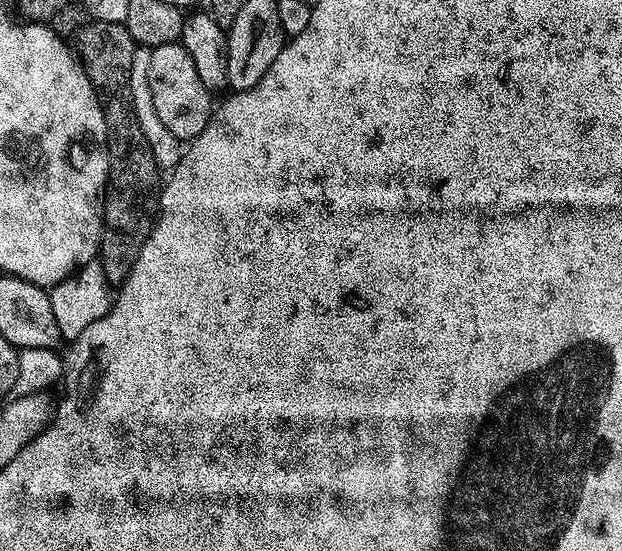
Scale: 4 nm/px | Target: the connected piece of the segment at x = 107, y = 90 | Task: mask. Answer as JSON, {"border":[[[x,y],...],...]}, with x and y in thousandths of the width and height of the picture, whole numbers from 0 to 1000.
{"border":[[[150,36],[124,56],[121,74],[121,96],[130,114],[133,138],[141,145],[148,169],[156,172],[156,191],[169,212],[169,258],[175,263],[175,328],[169,332],[166,347],[166,408],[156,468],[170,514],[188,523],[204,508],[211,486],[223,472],[223,457],[230,457],[236,428],[246,419],[256,387],[256,347],[262,336],[262,316],[249,298],[249,283],[243,283],[243,267],[230,249],[230,232],[223,232],[217,189],[211,181],[211,109],[222,87],[211,58],[193,40]]]}

